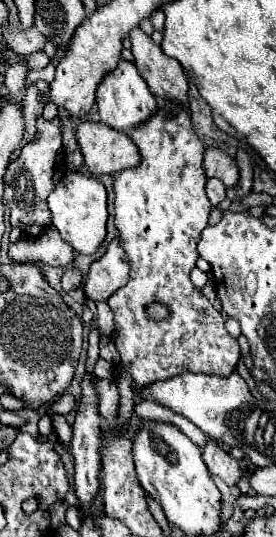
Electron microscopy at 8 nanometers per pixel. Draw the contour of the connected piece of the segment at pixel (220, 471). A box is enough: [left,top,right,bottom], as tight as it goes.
[203,443,243,485]

